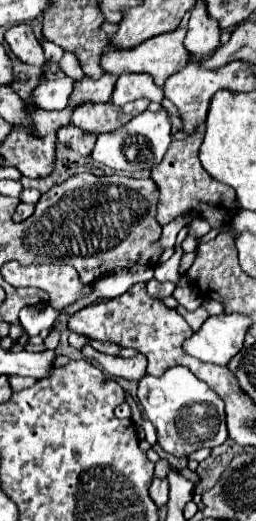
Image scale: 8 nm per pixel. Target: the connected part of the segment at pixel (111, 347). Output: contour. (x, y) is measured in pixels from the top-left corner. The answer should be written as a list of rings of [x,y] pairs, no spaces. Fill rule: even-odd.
[[[91,340],[88,343],[90,346],[93,346],[97,351],[109,354],[113,356],[117,356],[121,350],[123,350],[123,346],[117,346],[117,344],[110,343],[110,342],[102,342],[97,340]]]

